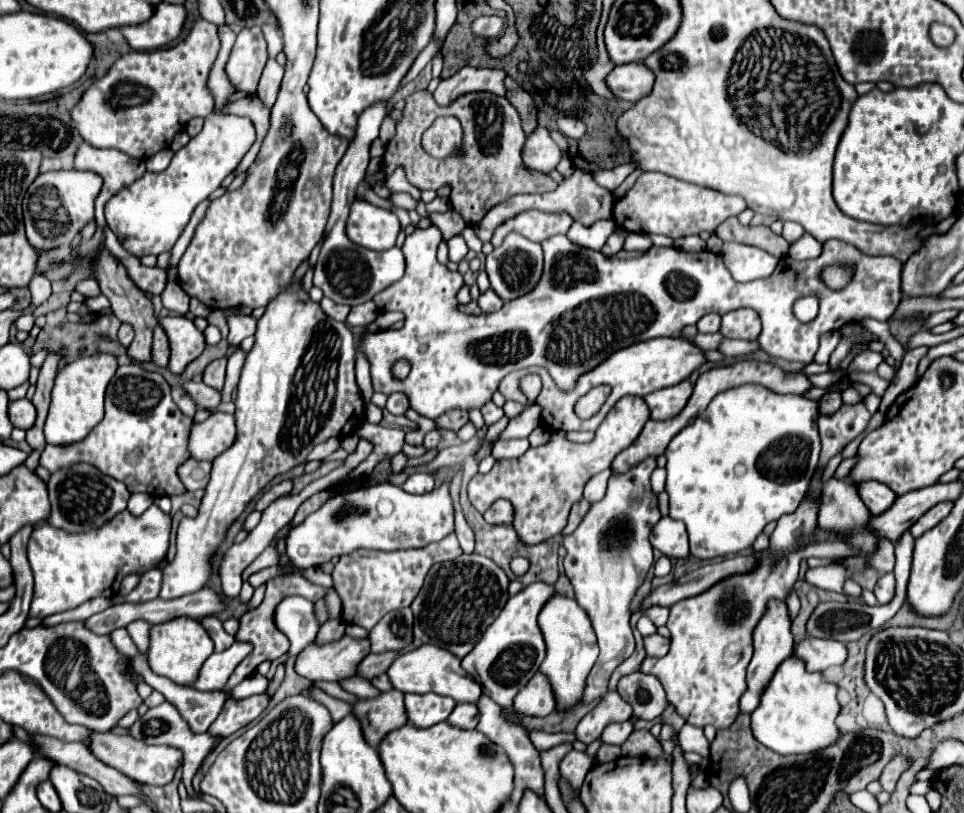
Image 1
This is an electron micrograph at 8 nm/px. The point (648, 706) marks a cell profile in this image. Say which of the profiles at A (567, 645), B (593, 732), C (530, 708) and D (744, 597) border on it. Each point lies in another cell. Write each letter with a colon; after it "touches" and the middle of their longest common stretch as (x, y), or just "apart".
A: apart
B: touches (625, 701)
C: apart
D: touches (660, 684)

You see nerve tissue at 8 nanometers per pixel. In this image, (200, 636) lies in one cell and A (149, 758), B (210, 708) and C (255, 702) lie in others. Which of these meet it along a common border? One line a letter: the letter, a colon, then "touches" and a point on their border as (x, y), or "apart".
A: apart
B: touches (163, 675)
C: apart

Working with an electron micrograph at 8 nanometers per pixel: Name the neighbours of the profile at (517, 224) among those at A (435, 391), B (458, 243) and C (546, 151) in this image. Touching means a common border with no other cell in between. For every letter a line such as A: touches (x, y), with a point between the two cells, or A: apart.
A: touches (553, 235)
B: apart
C: apart

